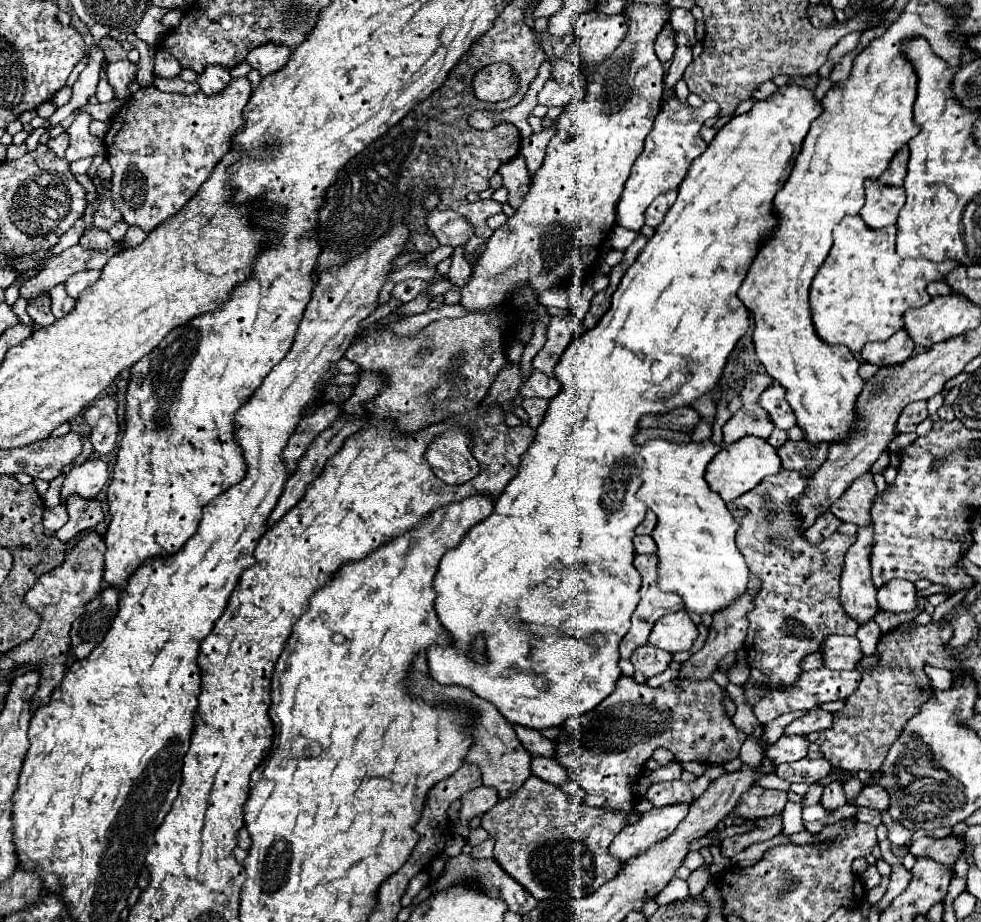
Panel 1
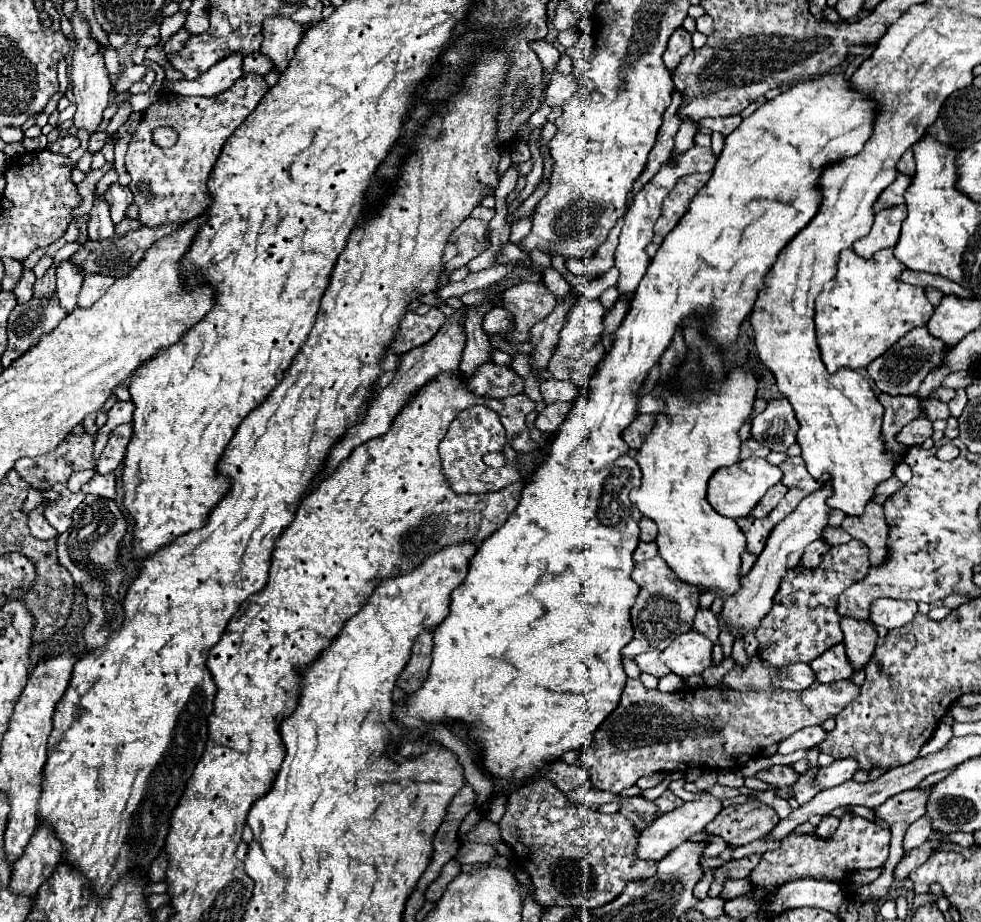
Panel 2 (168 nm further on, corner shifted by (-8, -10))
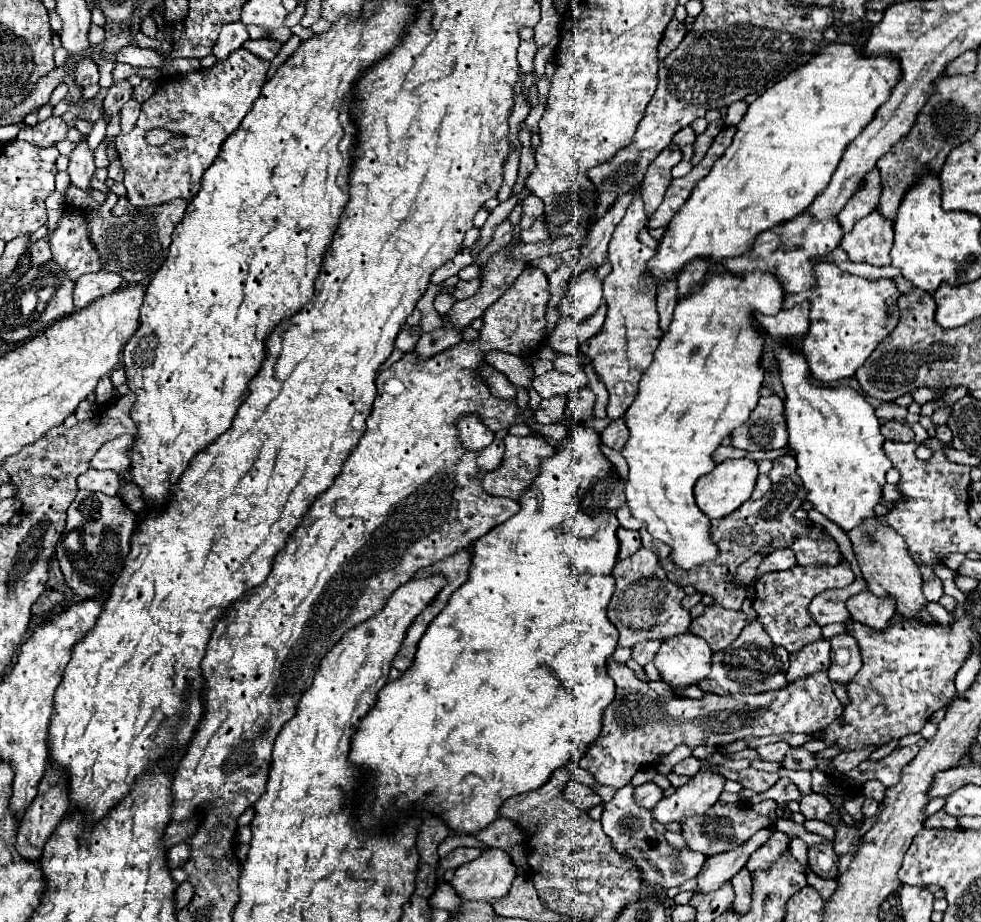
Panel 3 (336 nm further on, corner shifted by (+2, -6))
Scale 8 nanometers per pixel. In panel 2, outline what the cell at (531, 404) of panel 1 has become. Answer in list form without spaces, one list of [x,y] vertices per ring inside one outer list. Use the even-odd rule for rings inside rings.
[[[550,403],[544,407],[544,411],[538,413],[534,425],[540,429],[540,431],[546,431],[546,433],[556,433],[560,429],[560,425],[564,423],[568,411],[570,411],[572,403]]]

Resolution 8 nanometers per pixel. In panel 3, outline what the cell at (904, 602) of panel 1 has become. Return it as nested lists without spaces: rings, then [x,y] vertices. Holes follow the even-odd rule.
[[[870,591],[850,597],[846,607],[848,607],[854,621],[868,625],[872,629],[886,629],[890,619],[896,615],[894,613],[894,599],[878,597]]]

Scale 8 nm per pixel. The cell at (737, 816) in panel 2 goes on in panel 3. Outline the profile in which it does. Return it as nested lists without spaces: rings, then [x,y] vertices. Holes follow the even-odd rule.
[[[718,801],[714,807],[710,807],[702,817],[690,817],[686,821],[682,821],[682,835],[688,843],[688,847],[692,851],[700,851],[706,857],[716,855],[716,853],[724,853],[734,849],[736,845],[742,845],[744,841],[748,841],[758,829],[762,827],[770,827],[772,821],[768,817],[758,815],[750,805],[746,803],[724,803]]]

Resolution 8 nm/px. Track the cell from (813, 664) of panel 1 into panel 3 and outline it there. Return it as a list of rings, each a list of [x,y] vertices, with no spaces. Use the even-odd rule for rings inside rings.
[[[754,621],[744,627],[740,637],[732,645],[712,655],[712,673],[706,677],[708,691],[718,695],[776,691],[788,685],[788,679],[786,679],[788,667],[790,667],[788,651],[782,647],[776,647],[770,641],[770,637],[764,633],[762,625]]]

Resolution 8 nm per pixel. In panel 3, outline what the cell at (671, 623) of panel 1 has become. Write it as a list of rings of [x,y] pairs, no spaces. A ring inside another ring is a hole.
[[[682,633],[662,641],[654,665],[660,671],[662,681],[676,687],[686,687],[710,675],[710,657],[712,649],[706,641],[702,641],[702,637]]]

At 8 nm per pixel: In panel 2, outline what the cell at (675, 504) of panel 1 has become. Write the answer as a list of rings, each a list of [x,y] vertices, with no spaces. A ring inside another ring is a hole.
[[[686,353],[684,359],[676,359],[670,377],[654,393],[654,397],[660,397],[666,403],[666,407],[660,413],[656,413],[656,425],[644,437],[644,443],[636,455],[636,463],[642,469],[642,485],[636,493],[634,505],[644,517],[652,519],[658,525],[656,543],[660,549],[660,557],[668,563],[668,567],[676,571],[676,575],[682,581],[700,587],[702,591],[708,587],[722,589],[718,593],[720,597],[728,597],[736,593],[736,589],[740,587],[738,569],[740,569],[740,555],[744,551],[746,541],[744,541],[744,533],[740,533],[740,527],[736,525],[734,519],[722,517],[708,505],[706,485],[714,471],[726,465],[734,465],[738,461],[738,453],[740,453],[738,431],[746,421],[750,421],[750,415],[754,411],[756,389],[758,389],[756,377],[750,373],[748,367],[740,367],[740,365],[732,367],[726,373],[724,381],[708,383],[708,375],[704,373],[698,357]],[[690,375],[694,375],[700,381],[698,389],[692,381],[688,381]]]

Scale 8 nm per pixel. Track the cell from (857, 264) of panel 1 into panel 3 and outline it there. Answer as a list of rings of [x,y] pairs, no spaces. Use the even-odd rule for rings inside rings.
[[[832,261],[814,267],[816,289],[790,297],[786,303],[810,299],[810,329],[802,343],[802,351],[810,365],[810,373],[818,381],[836,381],[852,377],[868,359],[876,345],[898,325],[898,297],[902,293],[891,279],[868,280],[840,271]]]

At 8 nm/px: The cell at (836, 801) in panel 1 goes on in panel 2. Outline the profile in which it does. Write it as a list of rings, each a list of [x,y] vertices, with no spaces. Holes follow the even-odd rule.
[[[830,815],[822,817],[822,823],[818,825],[818,829],[816,829],[816,833],[814,833],[814,835],[816,835],[818,839],[830,839],[830,837],[834,835],[836,827],[838,827],[838,821],[840,821],[840,819],[830,817]]]

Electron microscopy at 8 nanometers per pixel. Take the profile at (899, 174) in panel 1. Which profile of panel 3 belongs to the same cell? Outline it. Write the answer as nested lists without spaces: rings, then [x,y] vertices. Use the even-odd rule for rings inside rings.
[[[872,169],[866,175],[866,183],[864,187],[850,199],[850,203],[846,203],[846,207],[838,213],[838,221],[844,229],[844,233],[848,233],[854,223],[862,217],[866,217],[868,213],[872,213],[878,207],[878,197],[882,195],[882,181],[880,181],[880,171]]]

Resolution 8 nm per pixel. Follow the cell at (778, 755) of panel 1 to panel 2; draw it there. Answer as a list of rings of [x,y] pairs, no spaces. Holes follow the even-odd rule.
[[[776,765],[776,767],[770,767],[770,769],[756,773],[756,779],[764,781],[776,789],[786,789],[786,787],[792,787],[796,783],[798,773],[788,765]]]

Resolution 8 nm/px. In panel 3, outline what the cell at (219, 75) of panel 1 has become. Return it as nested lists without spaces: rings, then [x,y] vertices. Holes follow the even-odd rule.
[[[240,21],[224,25],[220,31],[220,37],[212,49],[212,55],[216,57],[216,61],[224,61],[224,57],[230,55],[234,49],[242,47],[242,43],[246,39],[248,39],[248,31]]]

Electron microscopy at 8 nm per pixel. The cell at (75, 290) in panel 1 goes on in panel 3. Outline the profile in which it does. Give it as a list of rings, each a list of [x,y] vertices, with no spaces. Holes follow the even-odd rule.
[[[106,271],[86,273],[86,275],[78,277],[76,287],[74,287],[74,305],[76,305],[76,309],[82,309],[90,301],[94,301],[96,297],[118,289],[120,283],[122,283],[120,275],[106,273]]]

